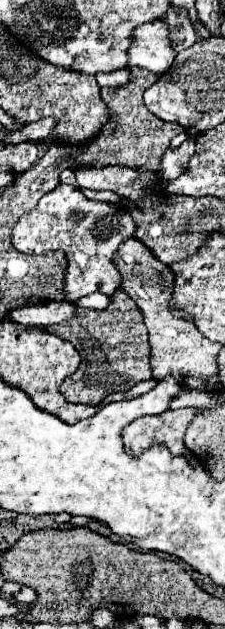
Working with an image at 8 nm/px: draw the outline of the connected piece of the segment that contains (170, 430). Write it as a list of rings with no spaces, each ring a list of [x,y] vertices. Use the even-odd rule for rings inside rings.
[[[197,408],[167,410],[157,416],[143,416],[123,428],[125,450],[131,456],[141,456],[151,446],[165,444],[173,456],[185,456],[183,436],[189,422],[197,416]]]

